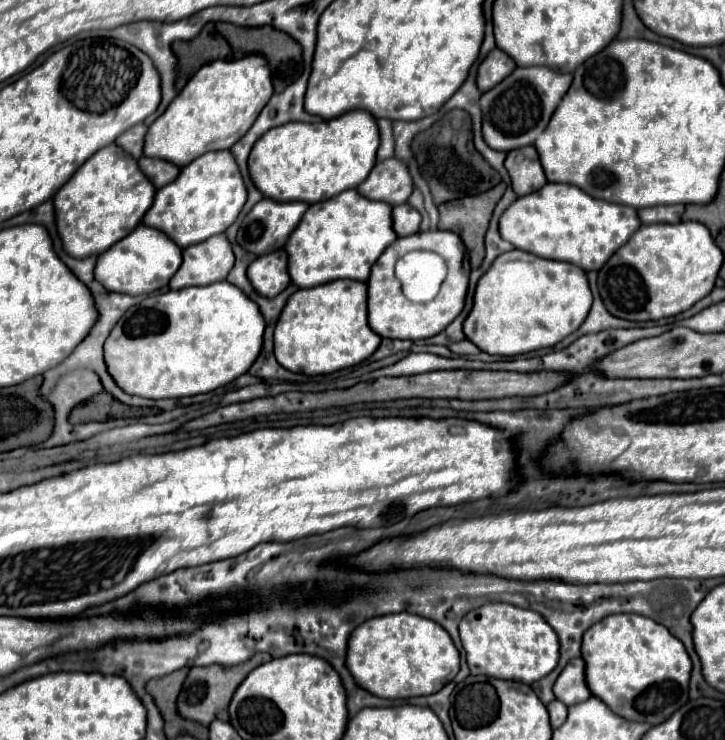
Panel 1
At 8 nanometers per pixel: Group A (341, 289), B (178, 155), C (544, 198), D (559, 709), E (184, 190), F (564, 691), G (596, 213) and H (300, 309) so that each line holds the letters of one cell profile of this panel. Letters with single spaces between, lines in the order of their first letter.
A H
B
C G
D
E
F

